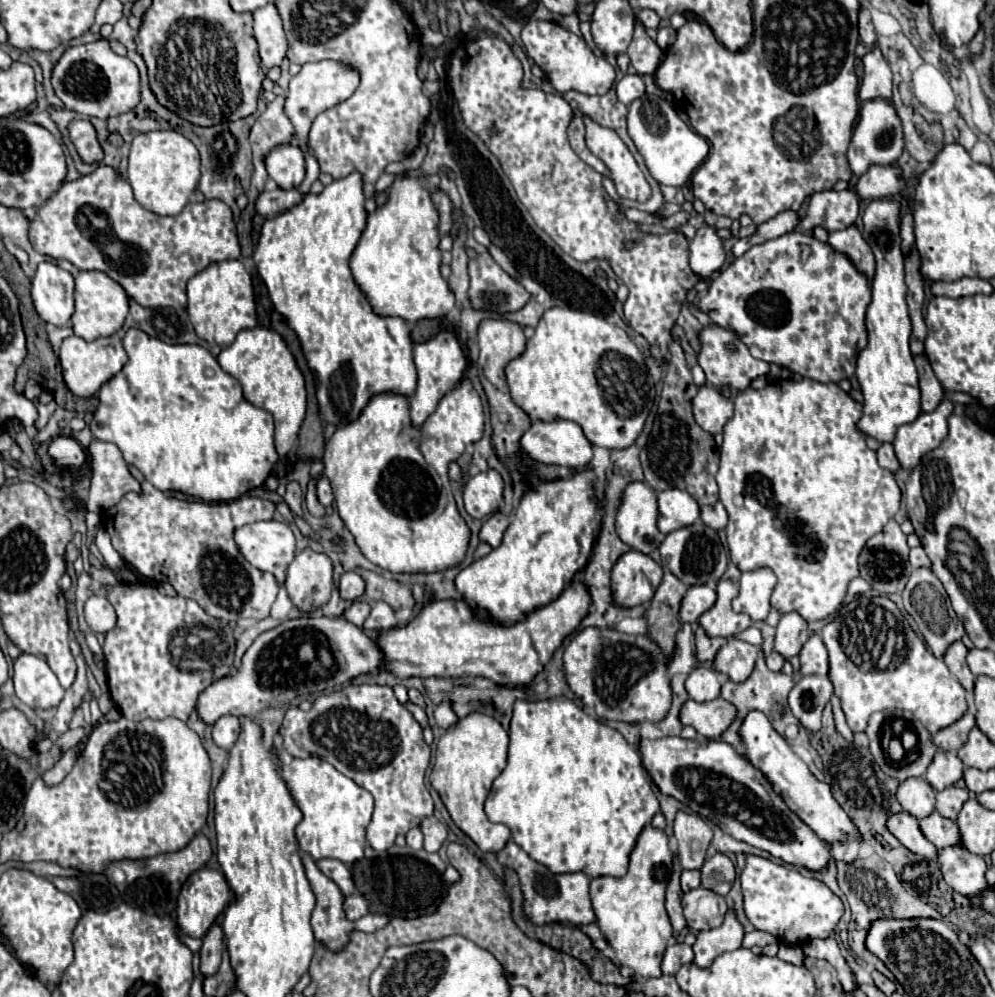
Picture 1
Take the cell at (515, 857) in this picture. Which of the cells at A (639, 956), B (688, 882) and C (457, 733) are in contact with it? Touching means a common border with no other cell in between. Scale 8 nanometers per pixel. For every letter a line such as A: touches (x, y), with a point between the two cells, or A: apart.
A: touches (591, 900)
B: apart
C: touches (502, 847)

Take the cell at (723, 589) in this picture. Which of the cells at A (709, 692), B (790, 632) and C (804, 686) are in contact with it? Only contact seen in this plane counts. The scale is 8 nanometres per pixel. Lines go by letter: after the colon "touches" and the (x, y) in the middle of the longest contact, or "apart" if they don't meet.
A: apart
B: apart
C: apart

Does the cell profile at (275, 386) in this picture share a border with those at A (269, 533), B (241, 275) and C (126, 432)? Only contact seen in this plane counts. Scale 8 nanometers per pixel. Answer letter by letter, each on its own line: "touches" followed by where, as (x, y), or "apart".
A: apart
B: touches (237, 334)
C: touches (252, 404)

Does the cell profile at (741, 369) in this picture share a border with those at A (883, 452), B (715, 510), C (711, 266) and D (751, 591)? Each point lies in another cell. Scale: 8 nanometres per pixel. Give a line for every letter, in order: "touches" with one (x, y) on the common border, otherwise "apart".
A: apart
B: apart
C: apart
D: apart

